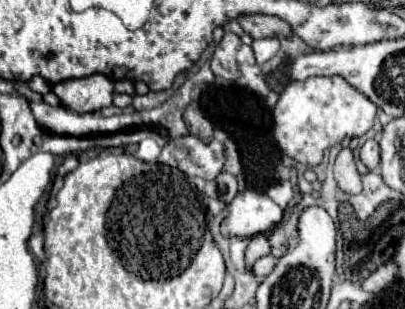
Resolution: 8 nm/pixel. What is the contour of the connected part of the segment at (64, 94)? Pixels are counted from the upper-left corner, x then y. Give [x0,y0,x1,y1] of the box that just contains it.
[53,75,113,113]

